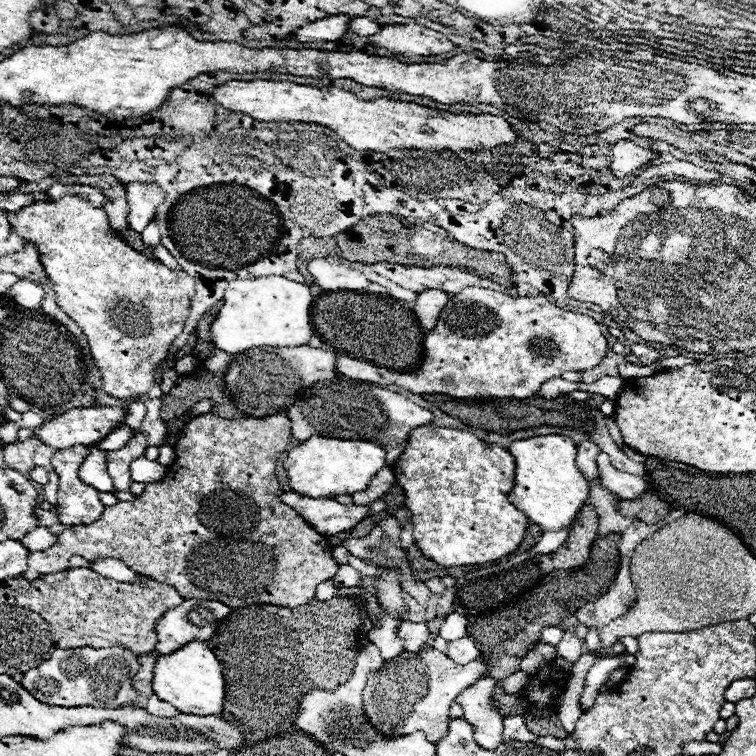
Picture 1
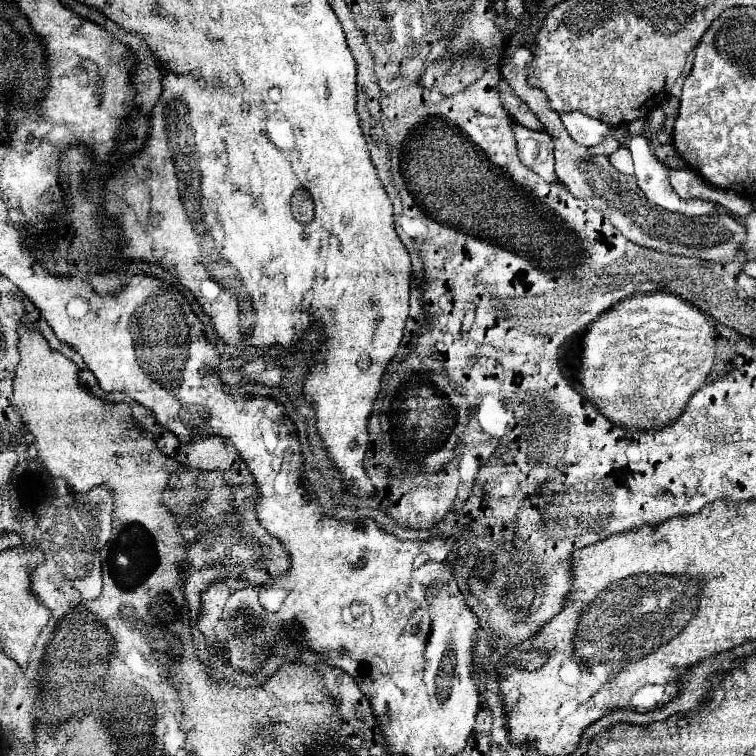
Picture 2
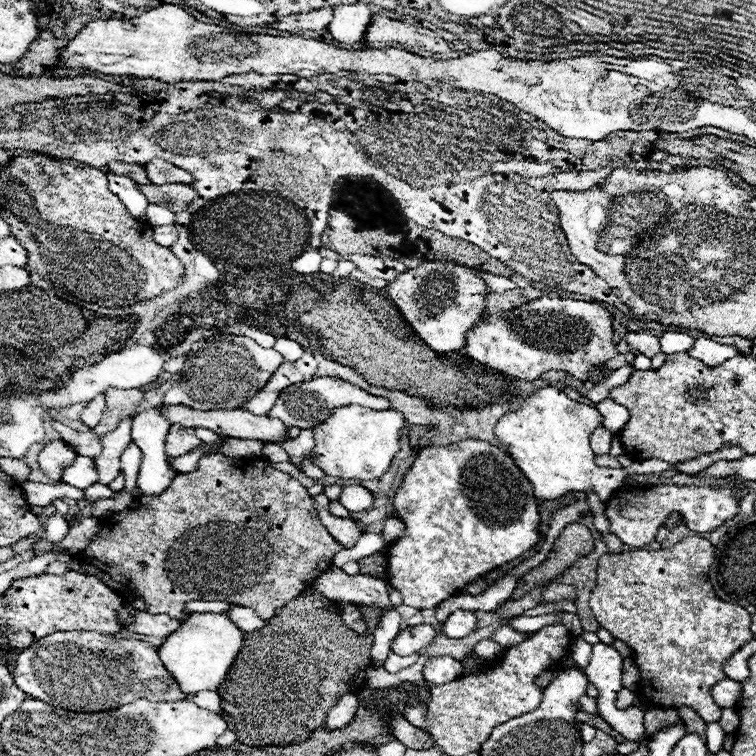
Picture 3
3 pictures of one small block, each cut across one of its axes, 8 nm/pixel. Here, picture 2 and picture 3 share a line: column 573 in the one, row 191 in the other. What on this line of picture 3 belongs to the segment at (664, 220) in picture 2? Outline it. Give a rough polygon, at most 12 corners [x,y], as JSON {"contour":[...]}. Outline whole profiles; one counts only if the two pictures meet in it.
{"contour":[[190,184],[138,186],[150,204],[174,214],[196,198]]}

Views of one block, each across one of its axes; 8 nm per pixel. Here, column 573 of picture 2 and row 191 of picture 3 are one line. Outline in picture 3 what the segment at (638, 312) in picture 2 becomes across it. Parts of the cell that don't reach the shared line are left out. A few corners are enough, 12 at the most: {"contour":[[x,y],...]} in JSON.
{"contour":[[376,182],[338,186],[322,244],[342,256],[454,260],[512,276],[478,246],[404,220]]}

